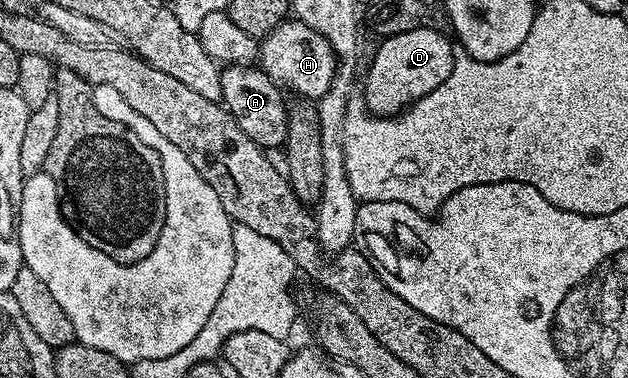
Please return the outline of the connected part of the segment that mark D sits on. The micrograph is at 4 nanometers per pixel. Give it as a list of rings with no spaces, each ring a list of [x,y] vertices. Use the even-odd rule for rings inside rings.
[[[408,29],[408,33],[385,36],[379,43],[382,44],[379,45],[378,52],[375,53],[374,60],[371,61],[370,68],[366,71],[364,98],[369,114],[393,117],[405,111],[420,97],[432,93],[436,85],[444,85],[444,81],[448,81],[448,73],[452,73],[456,47],[449,34],[436,29]]]

